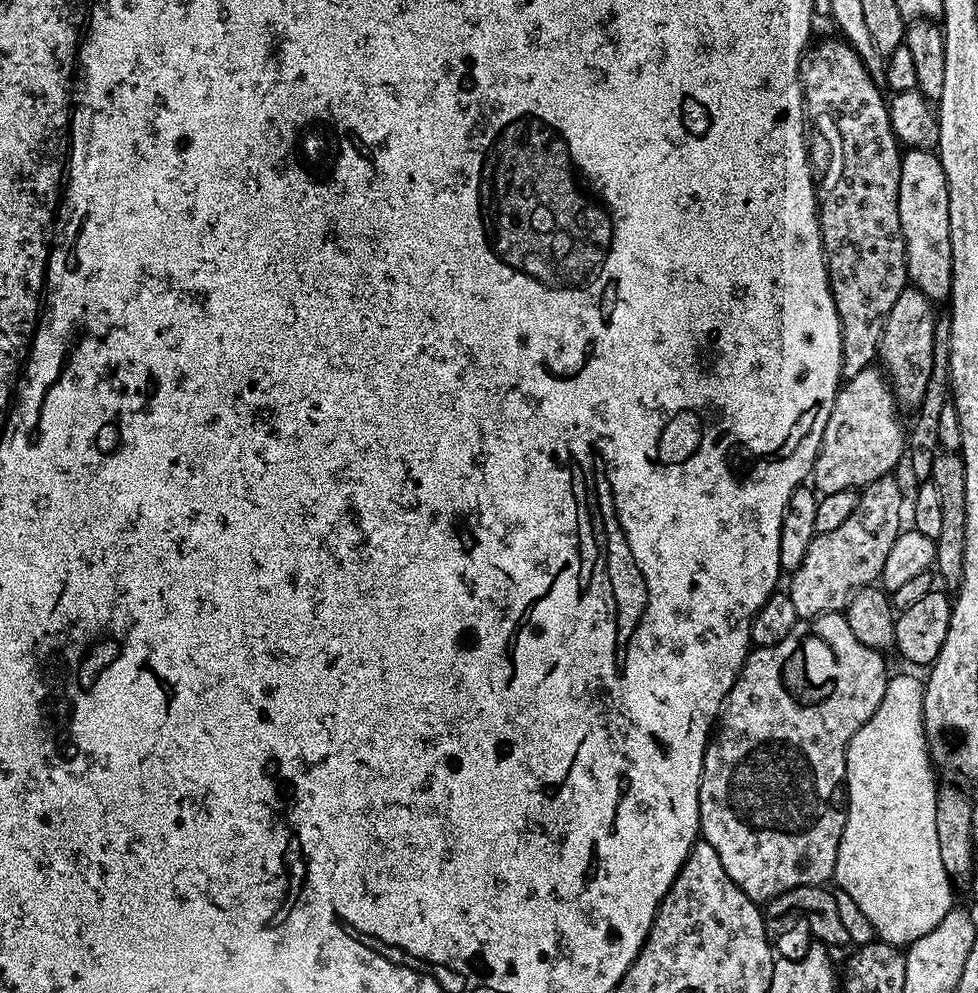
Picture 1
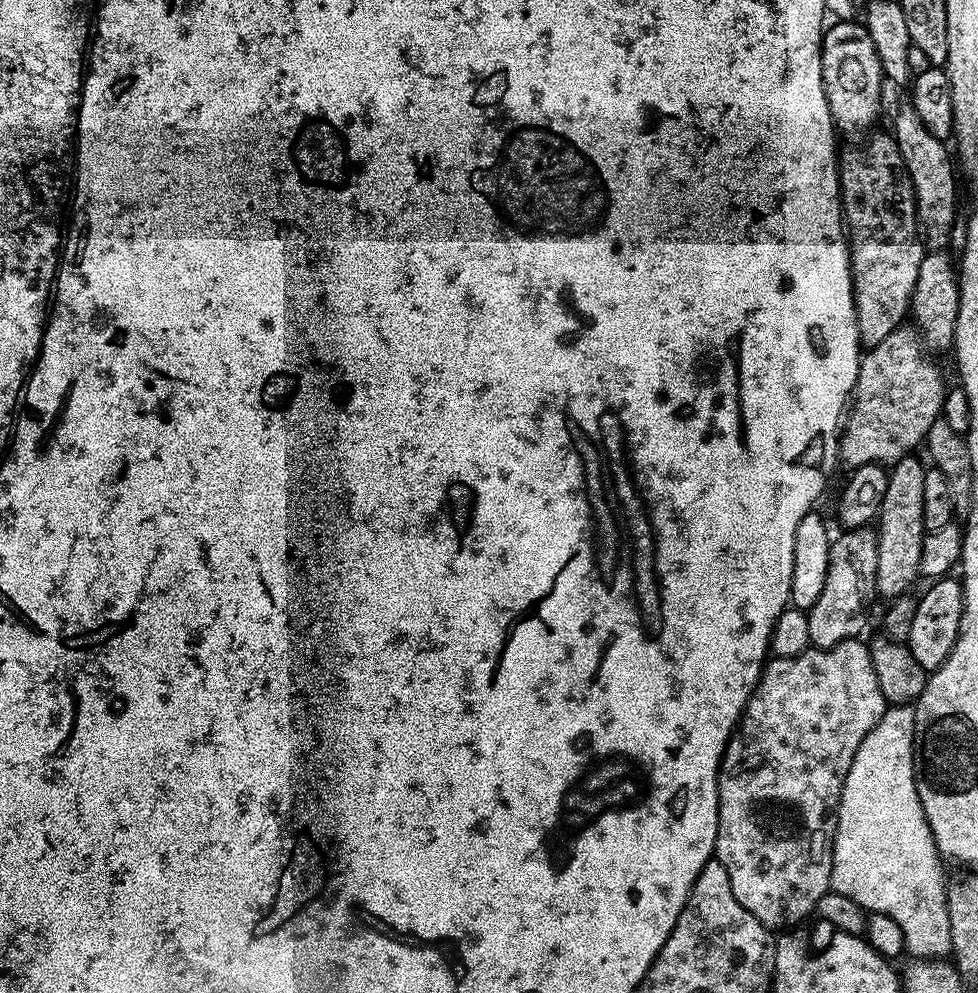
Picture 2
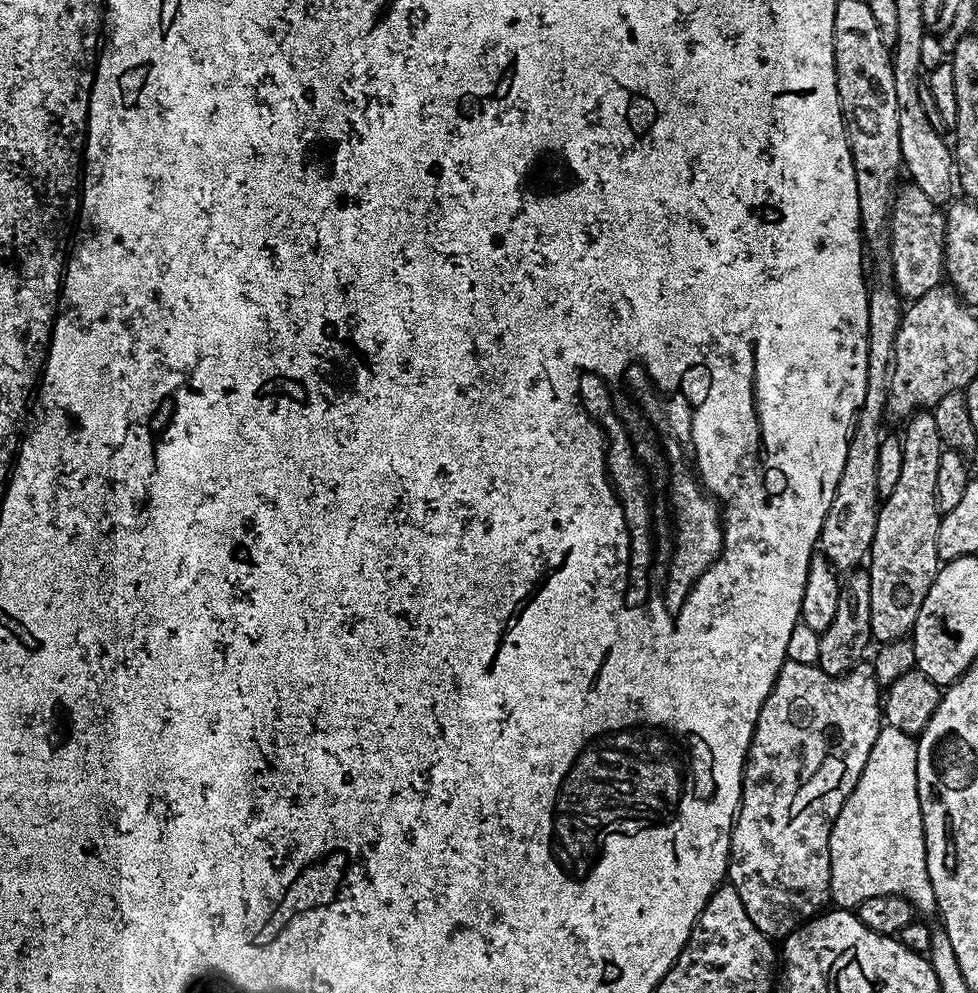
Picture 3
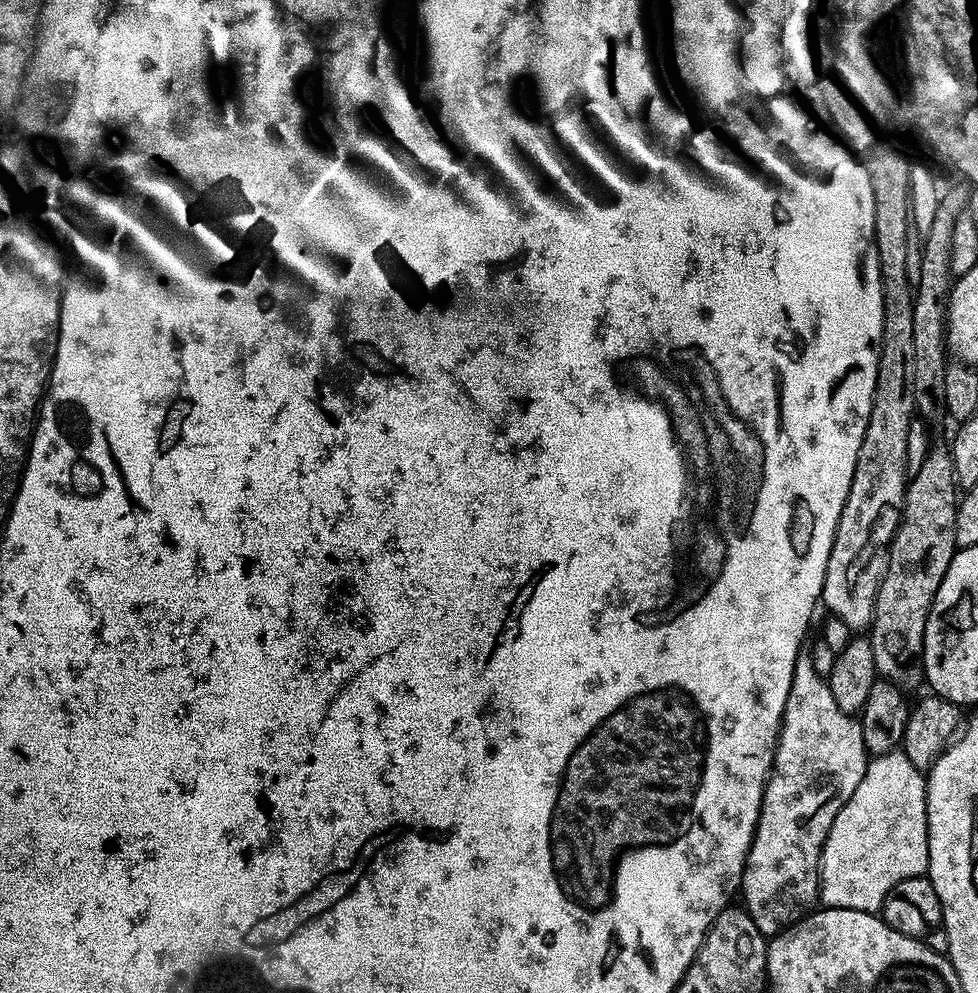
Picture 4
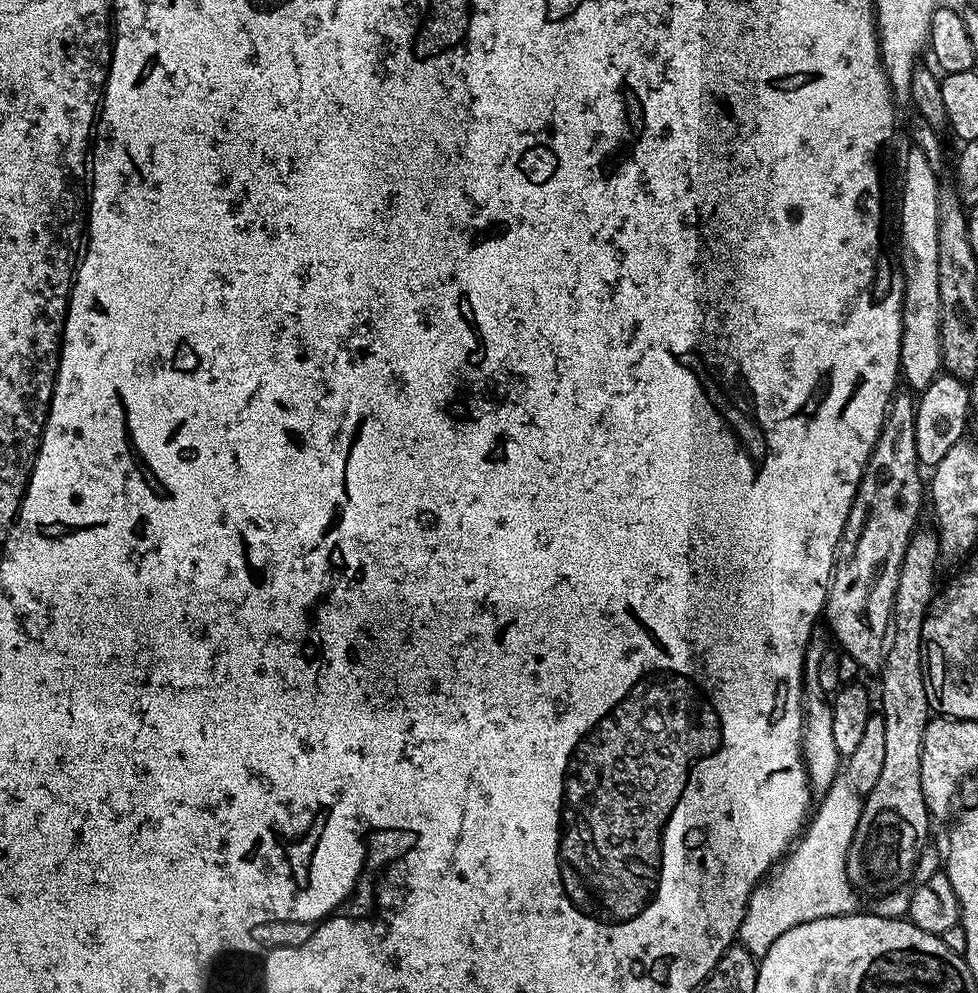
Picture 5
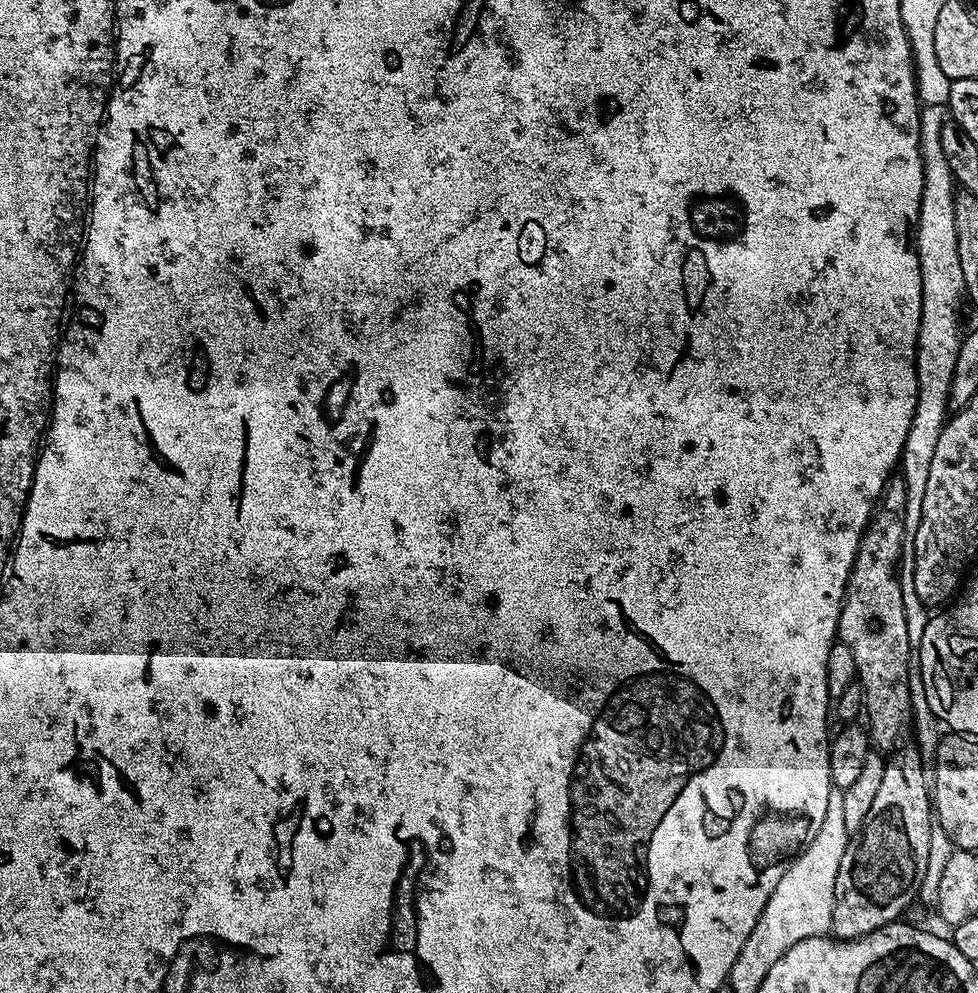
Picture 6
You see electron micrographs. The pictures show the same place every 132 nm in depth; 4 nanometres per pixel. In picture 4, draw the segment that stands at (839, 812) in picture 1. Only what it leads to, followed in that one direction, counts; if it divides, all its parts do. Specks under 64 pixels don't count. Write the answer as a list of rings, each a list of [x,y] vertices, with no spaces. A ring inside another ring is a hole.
[[[801,651],[794,662],[790,694],[780,719],[780,734],[776,737],[776,753],[768,783],[764,785],[756,833],[740,879],[739,895],[744,896],[743,907],[765,938],[785,932],[817,907],[820,898],[820,855],[824,843],[830,834],[830,826],[834,826],[834,818],[838,818],[838,810],[842,810],[854,790],[858,790],[858,782],[862,782],[866,774],[869,759],[859,719],[838,710],[838,702],[834,702],[834,694],[830,694],[827,679],[814,670],[811,651]]]

